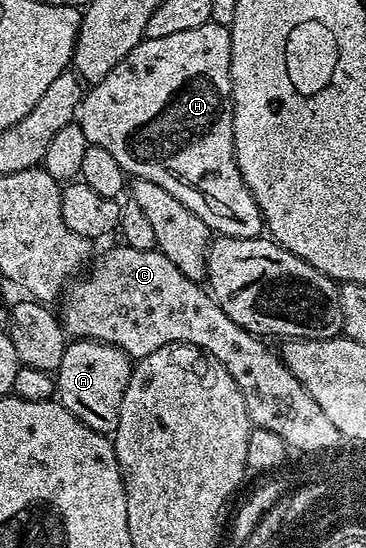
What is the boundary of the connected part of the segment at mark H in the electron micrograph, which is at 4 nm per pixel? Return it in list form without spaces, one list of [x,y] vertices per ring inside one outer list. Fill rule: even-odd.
[[[214,22],[202,24],[202,28],[189,28],[187,32],[174,32],[174,36],[145,38],[125,58],[118,60],[118,64],[114,64],[114,68],[110,68],[110,72],[106,72],[106,76],[101,82],[95,83],[85,93],[84,99],[80,101],[78,121],[90,146],[106,148],[106,152],[110,152],[110,156],[114,156],[114,160],[118,160],[125,175],[150,180],[150,184],[158,184],[158,188],[166,188],[166,192],[170,192],[170,196],[182,200],[182,204],[186,204],[186,208],[190,208],[190,212],[197,214],[207,224],[209,231],[225,238],[258,238],[266,230],[264,217],[246,180],[242,180],[242,172],[236,163],[234,120],[232,119],[232,81],[230,80],[231,43],[231,29],[219,26]]]

